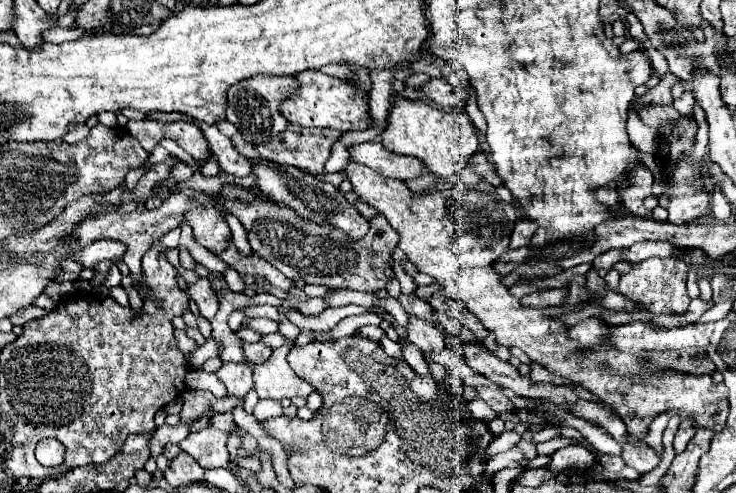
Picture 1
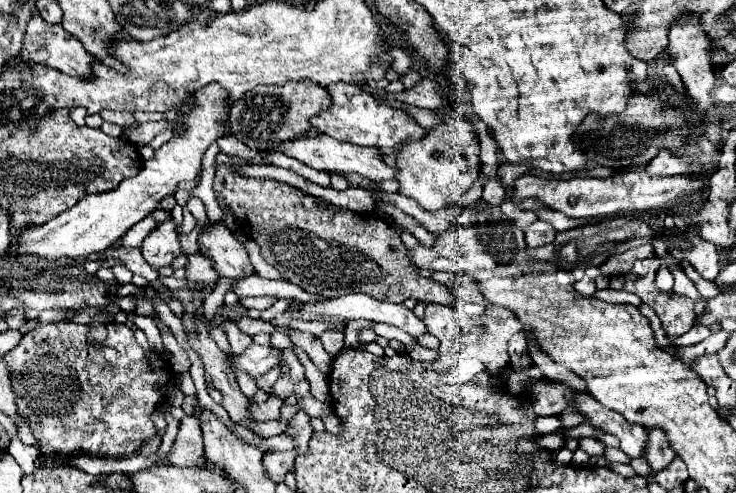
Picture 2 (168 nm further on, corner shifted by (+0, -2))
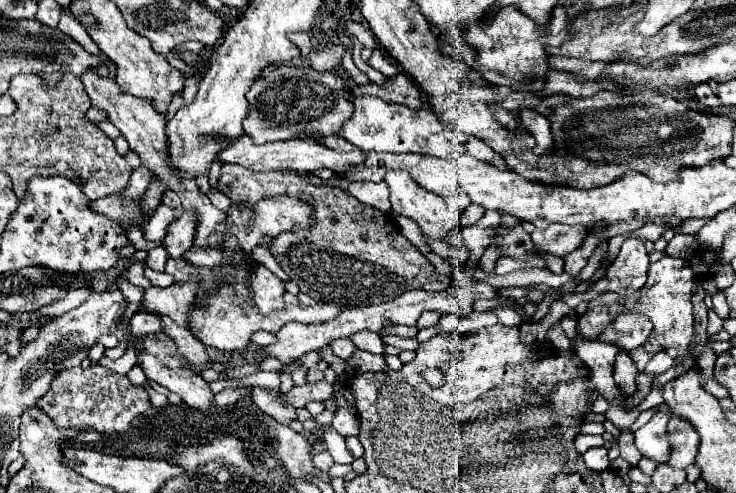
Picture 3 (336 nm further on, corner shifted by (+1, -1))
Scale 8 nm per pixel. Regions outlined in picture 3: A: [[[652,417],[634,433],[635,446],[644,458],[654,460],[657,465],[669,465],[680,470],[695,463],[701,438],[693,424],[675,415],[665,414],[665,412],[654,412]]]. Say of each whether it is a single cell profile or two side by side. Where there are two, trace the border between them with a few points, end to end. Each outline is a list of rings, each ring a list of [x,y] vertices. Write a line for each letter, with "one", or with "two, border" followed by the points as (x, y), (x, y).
A: two, border (670, 415), (667, 420), (667, 439), (671, 450), (666, 464)

